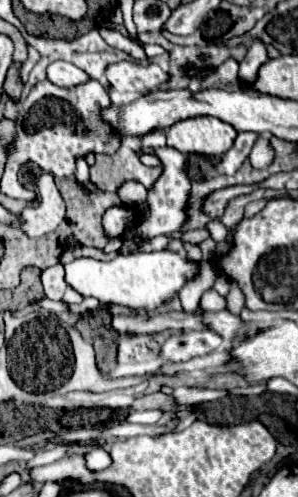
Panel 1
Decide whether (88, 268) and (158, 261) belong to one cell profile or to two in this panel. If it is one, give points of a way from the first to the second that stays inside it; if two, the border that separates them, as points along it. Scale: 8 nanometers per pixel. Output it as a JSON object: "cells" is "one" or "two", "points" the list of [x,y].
{"cells":"one","points":[[109,279]]}

